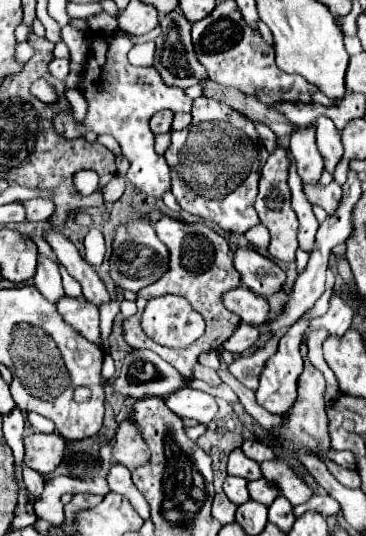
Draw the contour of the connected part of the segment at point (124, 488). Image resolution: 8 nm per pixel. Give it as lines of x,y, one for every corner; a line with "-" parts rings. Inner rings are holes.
116,463
110,469
108,486
111,492
124,495
132,507
142,515
142,519
150,517
150,507
143,495
132,485
131,472
124,465

